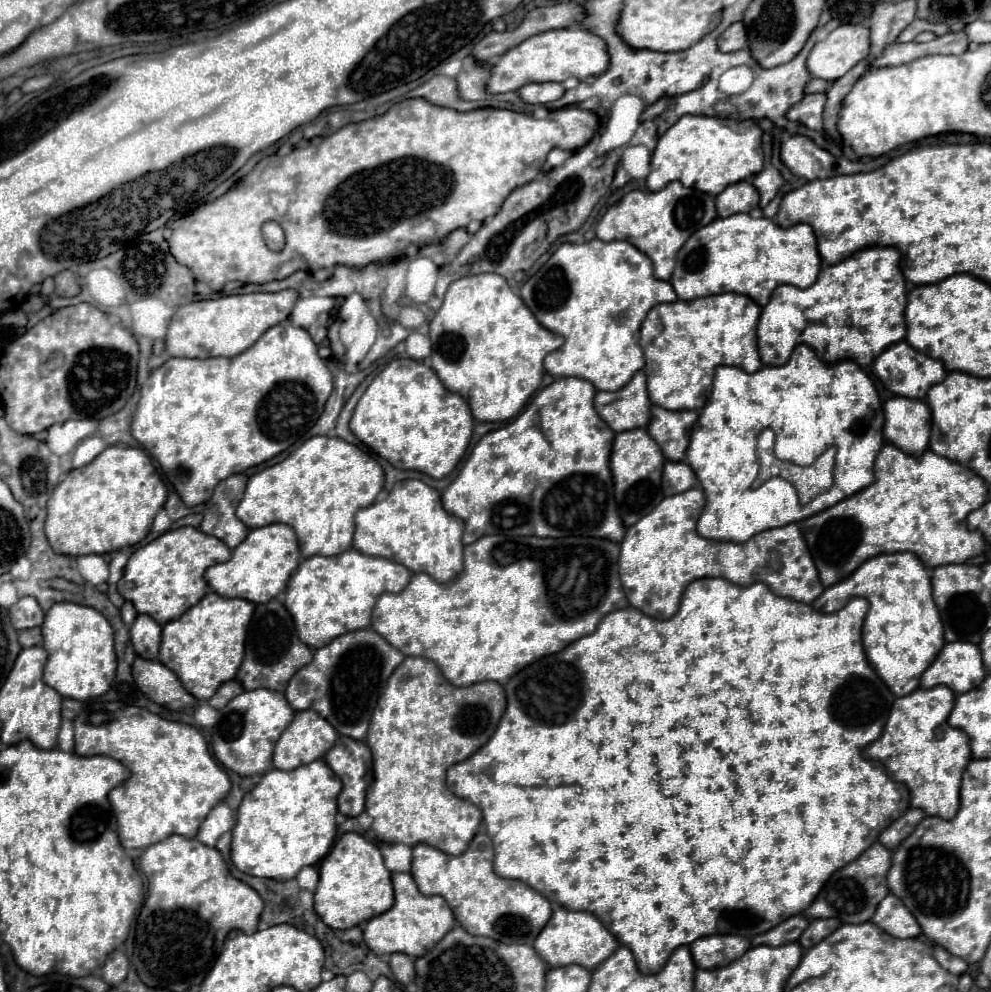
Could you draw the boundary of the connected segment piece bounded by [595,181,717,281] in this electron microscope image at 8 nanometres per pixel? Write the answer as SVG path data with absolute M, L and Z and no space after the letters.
M679 181L669 183L665 189L647 193L647 191L631 191L619 203L607 209L603 219L599 221L595 233L601 241L631 241L641 253L645 253L653 261L655 277L667 281L675 269L677 249L701 227L709 225L717 217L715 213L715 197L701 193L697 189L687 189Z

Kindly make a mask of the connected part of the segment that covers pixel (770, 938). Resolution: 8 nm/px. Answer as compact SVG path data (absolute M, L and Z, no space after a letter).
M803 915L789 917L783 923L779 923L777 927L757 935L753 939L753 945L785 945L785 943L793 943L807 929L807 925L809 925L809 921Z

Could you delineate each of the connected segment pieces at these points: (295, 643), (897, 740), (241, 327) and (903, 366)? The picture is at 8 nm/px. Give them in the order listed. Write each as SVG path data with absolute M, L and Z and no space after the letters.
M273 599L265 605L255 607L255 613L249 625L249 633L247 633L247 643L245 643L245 659L235 679L243 685L245 691L265 687L265 689L283 693L287 689L289 679L301 667L305 667L311 659L313 659L313 651L311 647L301 643L301 639L297 637L291 615L283 607L283 603Z
M945 685L915 689L913 693L895 699L883 735L867 747L869 757L881 761L893 781L907 785L911 807L941 819L953 819L957 815L961 775L971 761L967 733L953 729L947 723L953 701L955 693Z
M285 289L279 293L229 295L215 301L193 301L181 305L167 331L167 353L171 357L235 357L249 349L269 327L285 321L293 311L299 293Z
M899 341L895 345L891 345L889 349L885 349L873 363L873 373L883 381L883 385L901 397L911 397L911 399L925 399L927 389L931 385L937 385L937 381L945 379L945 367L941 365L941 361L925 357L923 353L917 353L917 349L913 349L907 341Z

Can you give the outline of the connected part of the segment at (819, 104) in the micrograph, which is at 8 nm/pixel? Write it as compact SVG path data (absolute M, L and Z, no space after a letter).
M827 91L805 95L805 97L789 111L789 119L795 119L795 121L801 119L801 123L805 123L809 129L817 129L827 140L831 140L823 131L823 107L825 107L825 101L827 101Z

